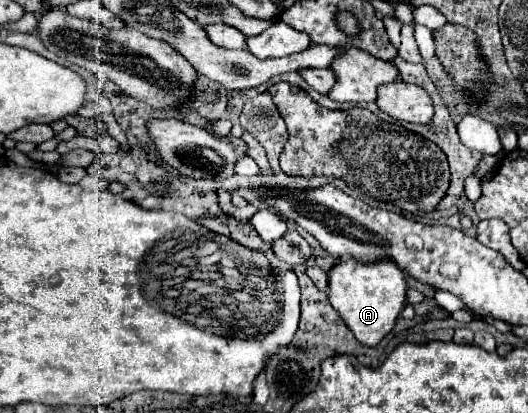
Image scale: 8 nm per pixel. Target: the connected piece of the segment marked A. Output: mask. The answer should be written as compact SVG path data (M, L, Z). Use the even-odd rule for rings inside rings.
M341 258L329 272L329 302L341 314L361 344L377 346L389 334L407 306L407 280L401 268L391 258L377 258L373 262L357 262Z

